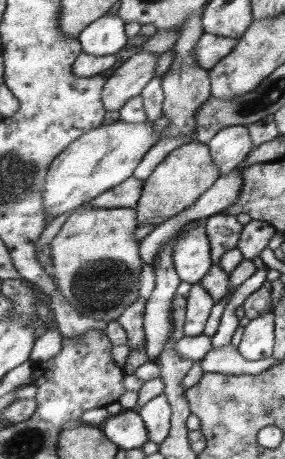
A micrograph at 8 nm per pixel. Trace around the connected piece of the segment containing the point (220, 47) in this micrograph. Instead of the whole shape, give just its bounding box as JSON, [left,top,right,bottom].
[193,33,238,70]

